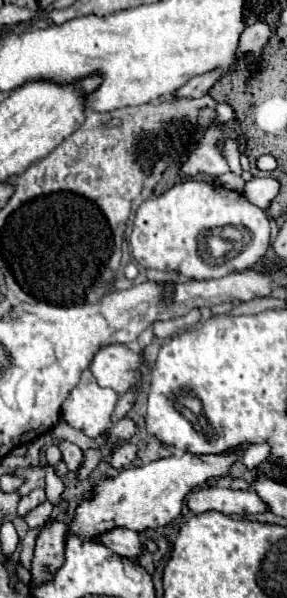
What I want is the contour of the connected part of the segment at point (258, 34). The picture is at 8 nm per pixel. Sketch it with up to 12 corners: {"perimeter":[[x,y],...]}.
{"perimeter":[[256,22],[240,34],[238,60],[246,62],[246,52],[258,54],[268,38],[266,22]]}

